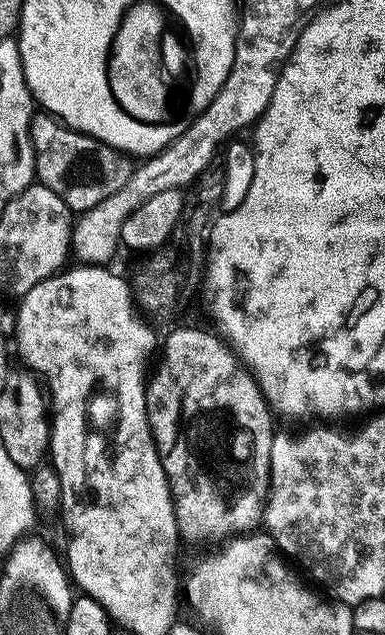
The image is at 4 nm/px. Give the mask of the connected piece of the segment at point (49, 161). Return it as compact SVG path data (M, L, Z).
M49 113L35 114L30 122L30 140L34 146L34 170L37 182L42 183L60 201L69 205L71 212L81 213L100 205L106 197L112 197L134 172L131 156L115 151L99 139L83 131L73 131L65 123Z

